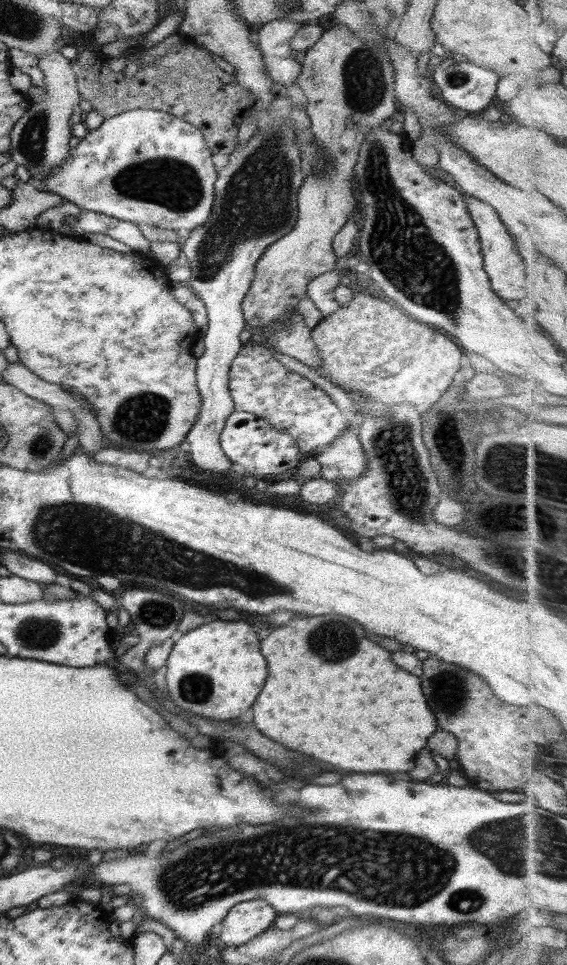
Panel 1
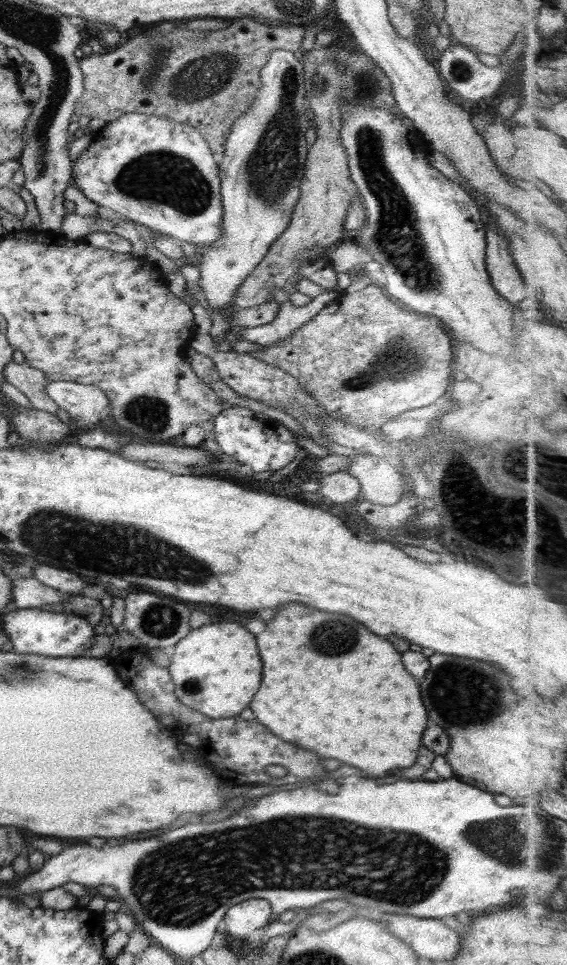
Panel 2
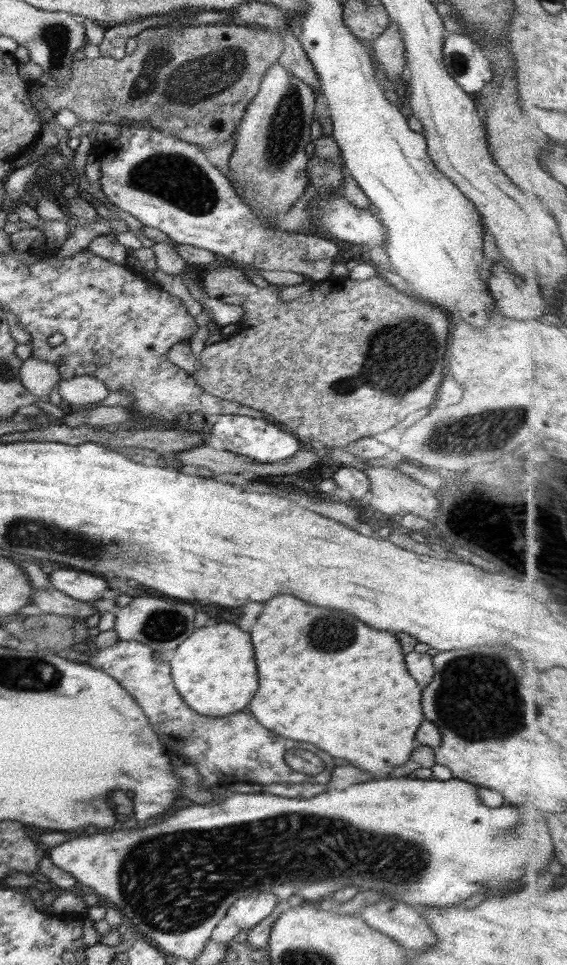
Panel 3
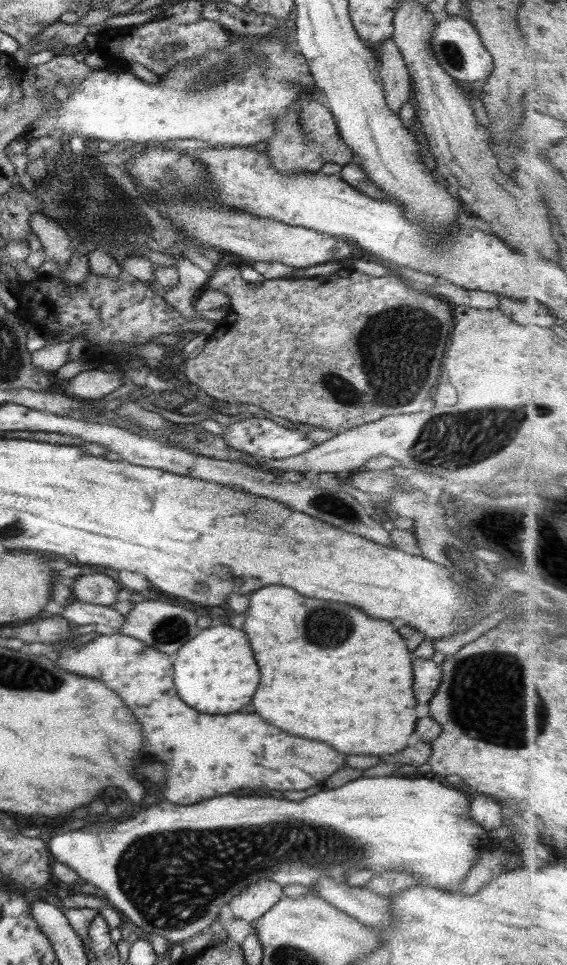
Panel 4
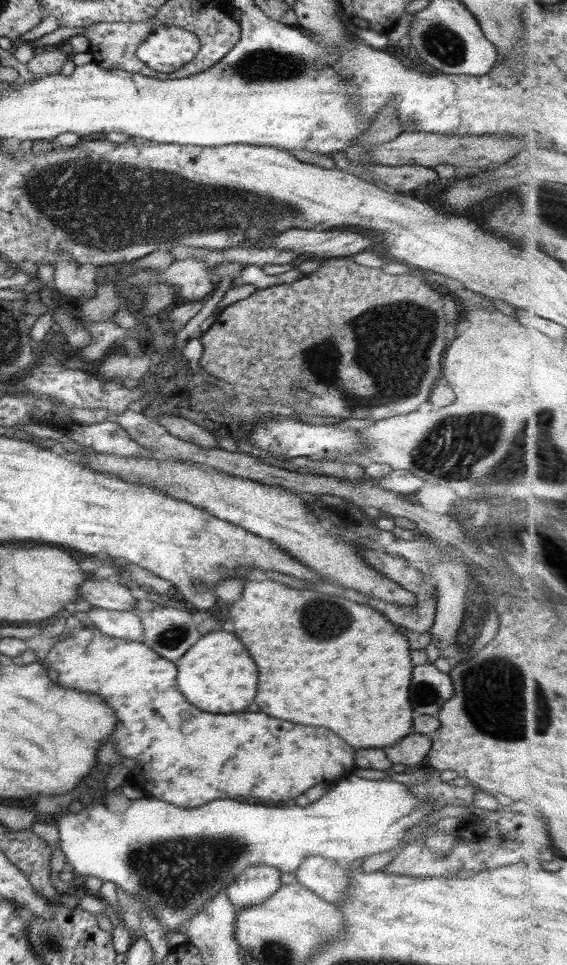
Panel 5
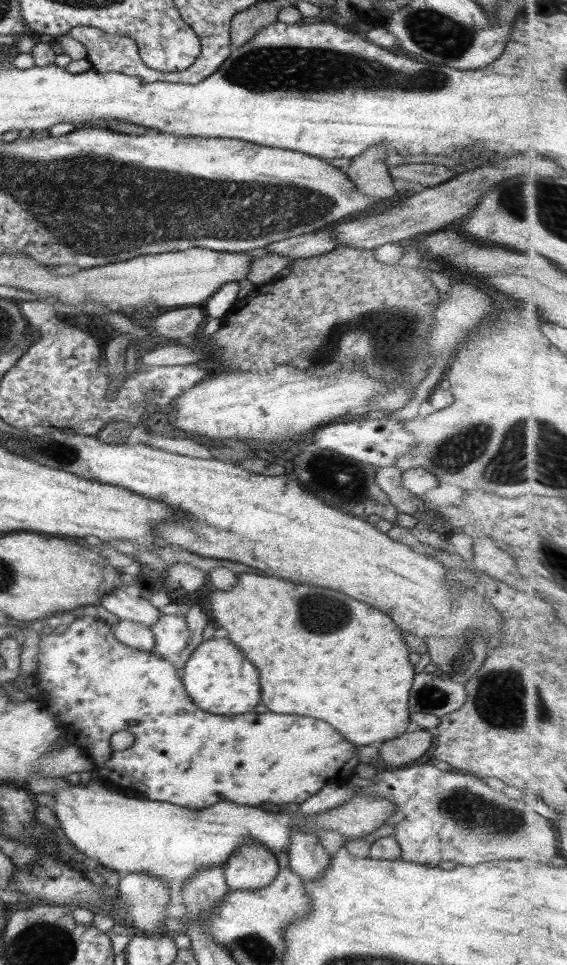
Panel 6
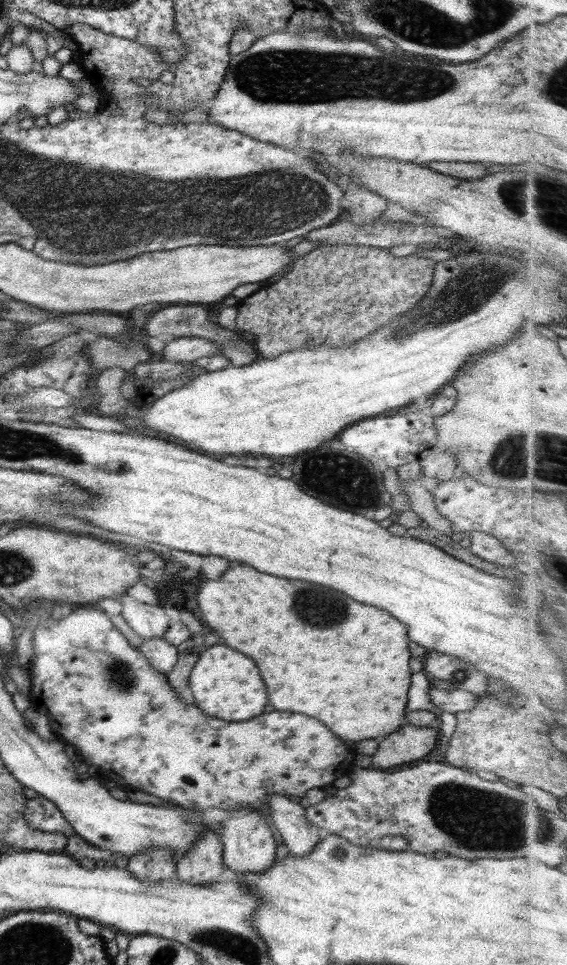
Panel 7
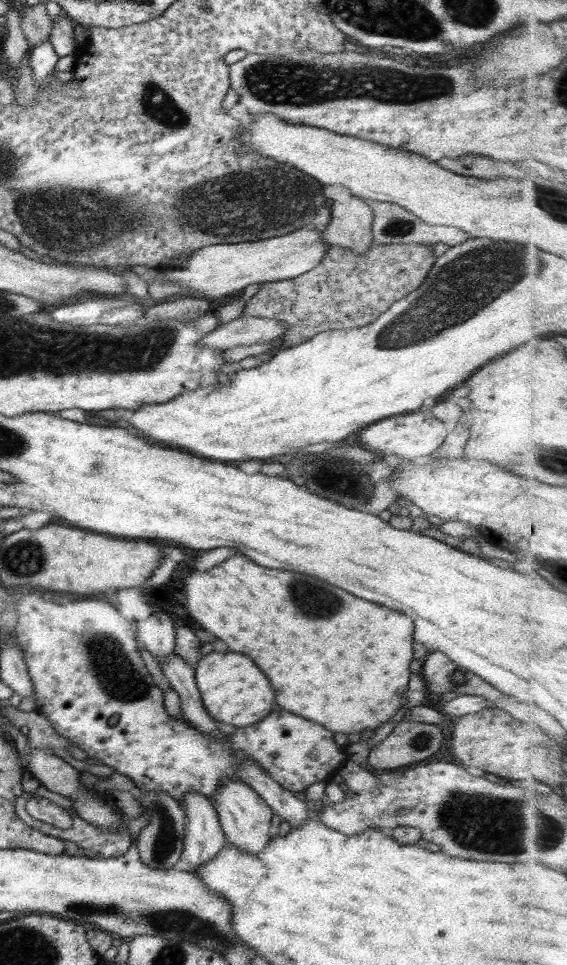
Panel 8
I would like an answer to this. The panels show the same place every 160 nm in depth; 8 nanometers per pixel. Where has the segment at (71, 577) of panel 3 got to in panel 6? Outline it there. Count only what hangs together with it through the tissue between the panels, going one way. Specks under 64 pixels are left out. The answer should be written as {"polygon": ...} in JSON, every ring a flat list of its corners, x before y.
{"polygon":[[122,588,108,591,98,604,106,608,108,612,115,614,119,619,131,620,150,628,162,614,158,608,152,606,148,597,132,598]]}

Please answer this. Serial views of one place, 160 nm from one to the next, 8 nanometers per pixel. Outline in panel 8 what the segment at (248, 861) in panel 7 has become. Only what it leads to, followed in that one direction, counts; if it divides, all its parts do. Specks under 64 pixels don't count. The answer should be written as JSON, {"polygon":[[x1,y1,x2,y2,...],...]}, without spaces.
{"polygon":[[240,779,225,780,215,794,214,800,218,804,216,810,220,826,225,834,225,840,230,845,244,849,250,855,258,855,262,849,266,848,270,841,270,820,274,813,264,799,256,794,256,791]]}

